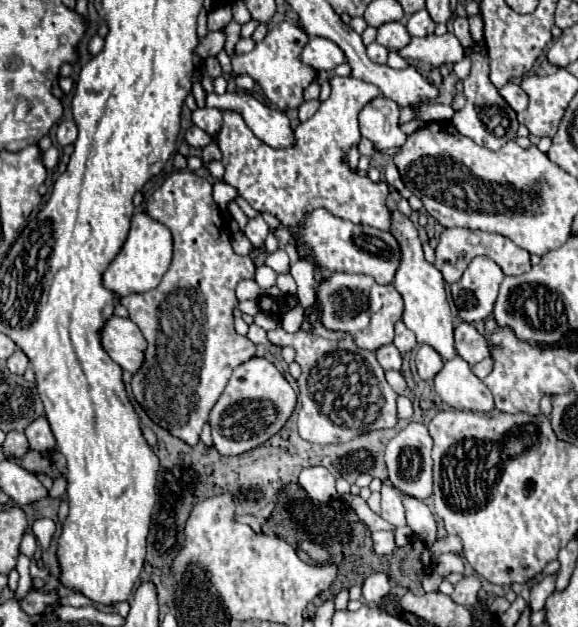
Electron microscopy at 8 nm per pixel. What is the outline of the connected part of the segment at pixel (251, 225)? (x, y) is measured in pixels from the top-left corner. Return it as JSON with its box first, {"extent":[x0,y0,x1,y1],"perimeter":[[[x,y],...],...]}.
{"extent":[244,214,270,258],"perimeter":[[[258,214],[256,218],[250,218],[250,220],[248,220],[248,226],[246,226],[246,232],[244,232],[244,234],[250,238],[250,242],[252,242],[254,248],[256,248],[256,250],[250,254],[252,258],[258,254],[258,248],[264,246],[264,240],[266,240],[268,232],[270,232],[270,228],[268,228],[268,224],[264,222],[262,214]]]}

